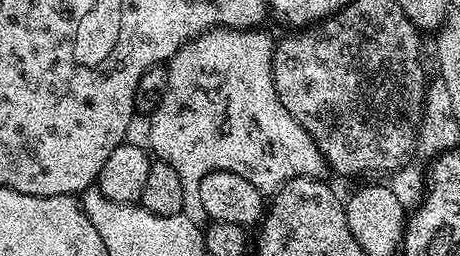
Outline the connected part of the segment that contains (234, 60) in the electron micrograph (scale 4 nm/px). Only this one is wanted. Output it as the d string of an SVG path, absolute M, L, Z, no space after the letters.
M213 27L183 43L166 64L166 89L162 101L150 116L152 128L148 131L148 139L152 142L151 154L178 172L182 180L182 213L190 217L190 221L201 222L198 192L202 177L211 171L238 173L238 177L246 177L254 189L265 193L274 193L294 177L324 179L329 174L330 168L318 145L310 133L290 117L274 89L273 50L274 39L264 29Z

